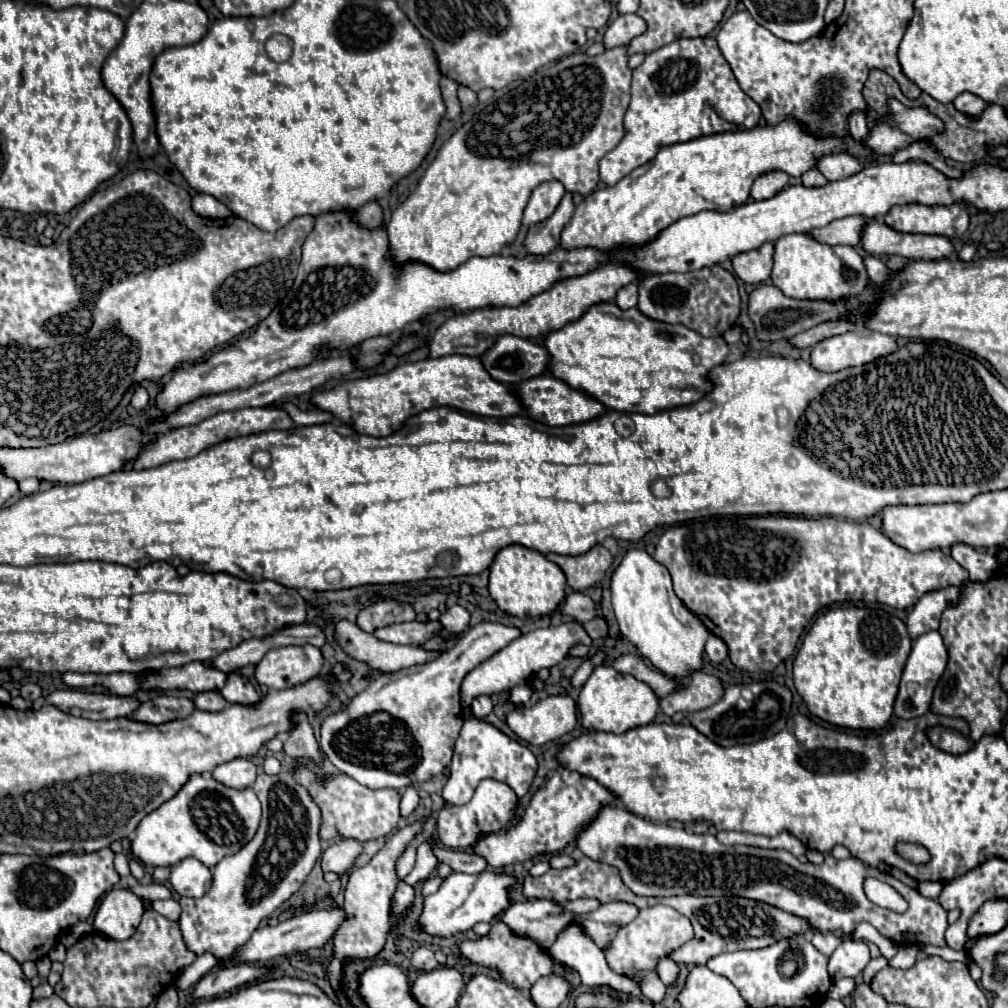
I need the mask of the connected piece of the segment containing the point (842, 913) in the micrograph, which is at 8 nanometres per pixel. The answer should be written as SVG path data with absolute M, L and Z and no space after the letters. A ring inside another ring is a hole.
M603 807L599 817L577 837L575 845L583 851L583 855L591 857L593 861L601 861L607 865L613 865L619 869L623 883L637 895L645 897L671 897L671 895L725 895L725 897L747 897L755 901L763 901L769 905L775 905L783 911L789 911L797 917L809 919L809 923L815 927L815 931L831 931L841 933L843 937L851 935L855 931L855 925L861 921L871 923L883 937L891 939L897 945L937 945L945 947L945 929L947 923L947 911L939 905L935 899L923 897L919 891L907 887L905 883L897 881L889 873L881 873L875 867L865 865L857 857L847 859L835 859L833 855L827 855L821 865L813 863L801 863L795 855L791 855L785 849L759 849L759 847L747 847L747 845L721 845L713 835L695 835L687 833L685 829L675 829L665 823L653 823L641 817L635 817L633 813L623 811L621 807ZM865 877L875 877L893 889L897 889L905 901L909 903L905 913L895 913L891 909L881 909L879 905L871 903L863 893L863 881Z

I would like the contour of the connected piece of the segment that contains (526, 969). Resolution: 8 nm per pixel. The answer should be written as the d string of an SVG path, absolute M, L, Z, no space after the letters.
M503 921L493 923L491 931L475 941L469 939L461 939L457 941L457 947L461 951L463 957L467 957L471 963L477 963L481 967L493 969L501 975L501 979L519 989L519 991L529 991L531 985L543 977L543 975L551 975L555 971L555 961L549 957L549 953L545 949L541 949L533 939L525 937L525 935L515 935Z

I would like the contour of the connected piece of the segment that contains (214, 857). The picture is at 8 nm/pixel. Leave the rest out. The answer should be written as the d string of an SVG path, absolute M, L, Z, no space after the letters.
M191 775L175 797L141 819L131 841L131 851L145 867L173 867L185 857L195 857L203 865L213 867L225 855L237 853L257 833L261 819L261 803L253 789L233 791L217 783L213 777Z

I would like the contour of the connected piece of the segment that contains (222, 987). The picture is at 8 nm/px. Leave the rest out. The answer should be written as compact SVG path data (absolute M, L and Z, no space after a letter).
M243 963L243 965L235 965L235 967L209 971L195 985L195 997L211 999L211 997L219 997L223 993L231 993L233 989L237 989L241 985L247 985L247 983L253 983L253 981L261 979L271 969L273 967L255 967L255 965Z

